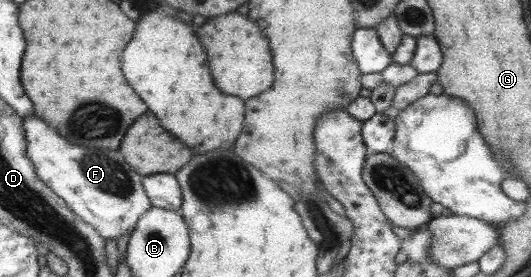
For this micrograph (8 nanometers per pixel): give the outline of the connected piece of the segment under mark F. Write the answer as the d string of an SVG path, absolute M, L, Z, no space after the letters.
M34 114L21 120L26 141L25 153L36 177L57 194L79 220L92 226L104 241L116 240L118 236L133 230L138 217L151 204L141 184L142 177L128 167L118 149L68 144L56 134L56 130L48 128Z

